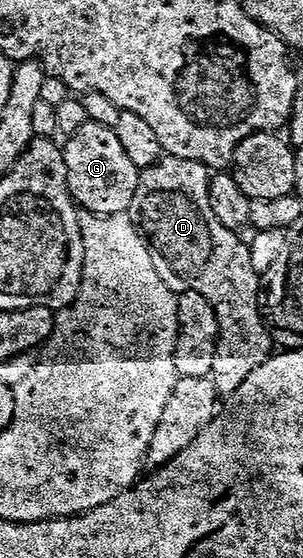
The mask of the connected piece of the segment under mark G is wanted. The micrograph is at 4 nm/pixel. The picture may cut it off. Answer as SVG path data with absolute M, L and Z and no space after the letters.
M91 122L82 126L82 130L67 141L64 161L68 171L68 190L73 201L83 211L84 208L88 211L85 213L96 218L111 218L127 213L130 202L134 202L134 190L138 190L141 169L130 162L115 130Z

